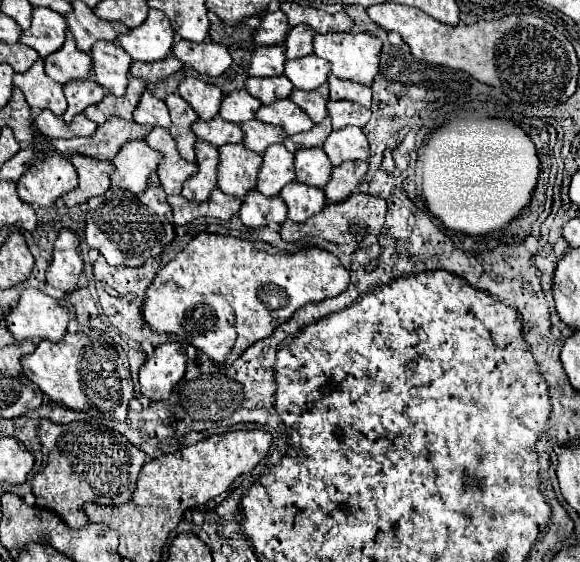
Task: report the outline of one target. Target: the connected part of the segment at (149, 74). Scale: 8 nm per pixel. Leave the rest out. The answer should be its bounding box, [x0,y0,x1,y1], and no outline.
[130,55,182,83]

